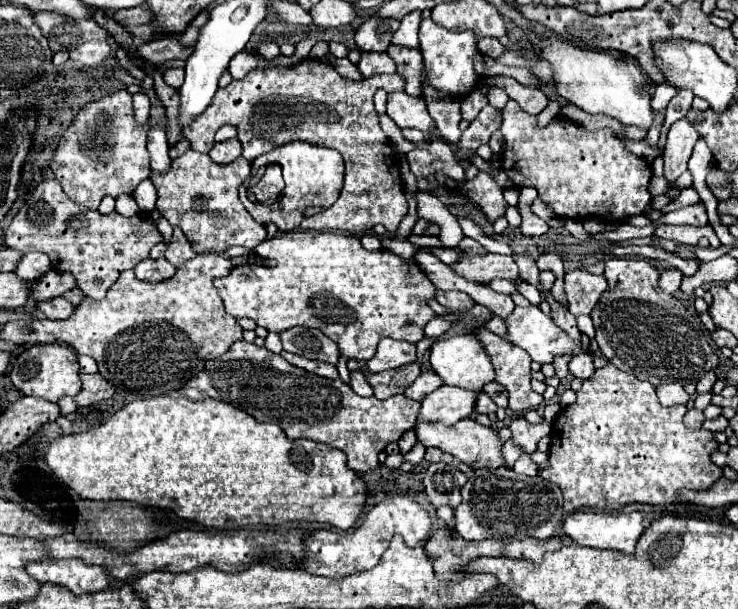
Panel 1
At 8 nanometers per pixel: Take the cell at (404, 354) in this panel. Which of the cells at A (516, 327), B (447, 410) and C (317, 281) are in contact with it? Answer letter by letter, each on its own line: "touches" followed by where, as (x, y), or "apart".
A: apart
B: apart
C: touches (394, 339)

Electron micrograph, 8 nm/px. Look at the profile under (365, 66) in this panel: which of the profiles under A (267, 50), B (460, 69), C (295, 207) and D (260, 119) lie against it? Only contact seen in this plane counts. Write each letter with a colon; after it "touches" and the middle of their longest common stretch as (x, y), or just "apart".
A: apart
B: apart
C: apart
D: touches (379, 73)

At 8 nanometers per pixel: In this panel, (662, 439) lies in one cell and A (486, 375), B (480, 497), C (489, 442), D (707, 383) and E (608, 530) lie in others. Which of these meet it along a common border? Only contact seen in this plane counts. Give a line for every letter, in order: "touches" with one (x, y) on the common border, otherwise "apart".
A: apart
B: touches (558, 487)
C: apart
D: apart
E: touches (594, 509)

